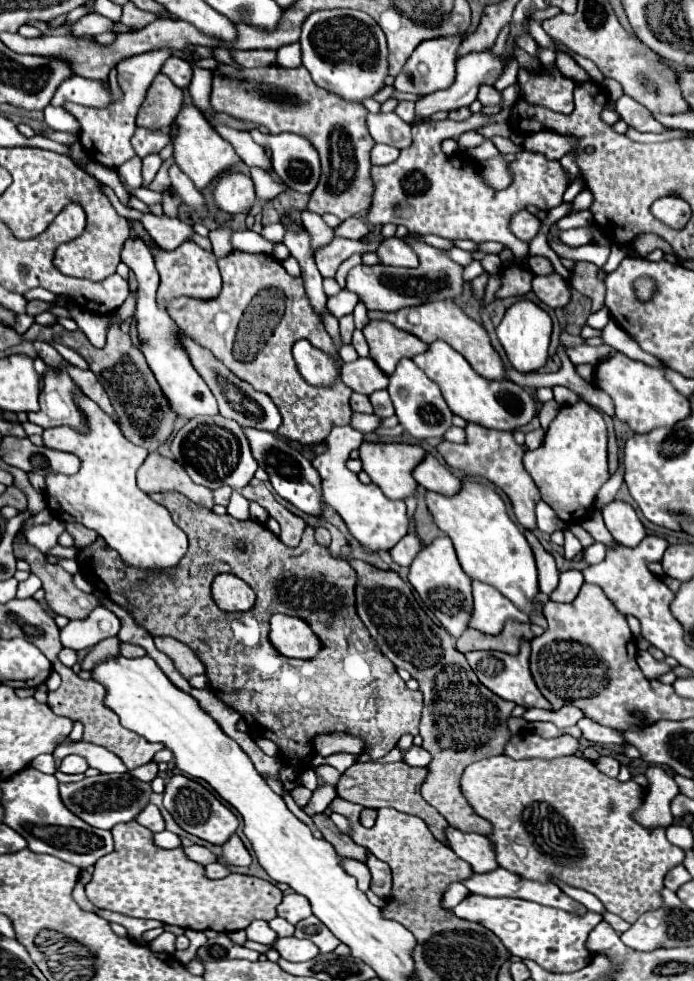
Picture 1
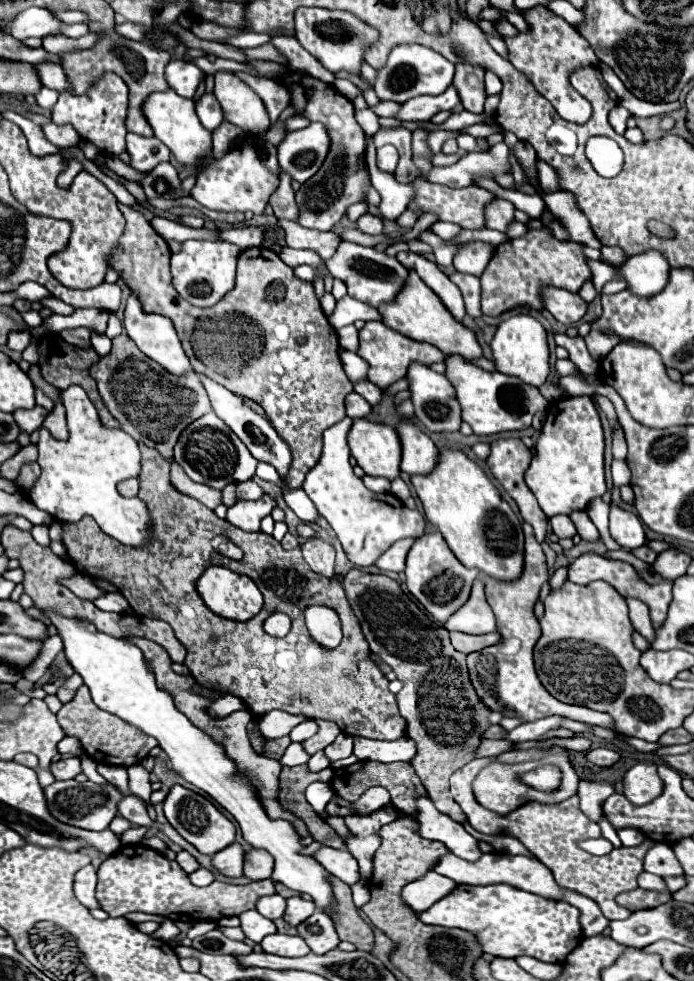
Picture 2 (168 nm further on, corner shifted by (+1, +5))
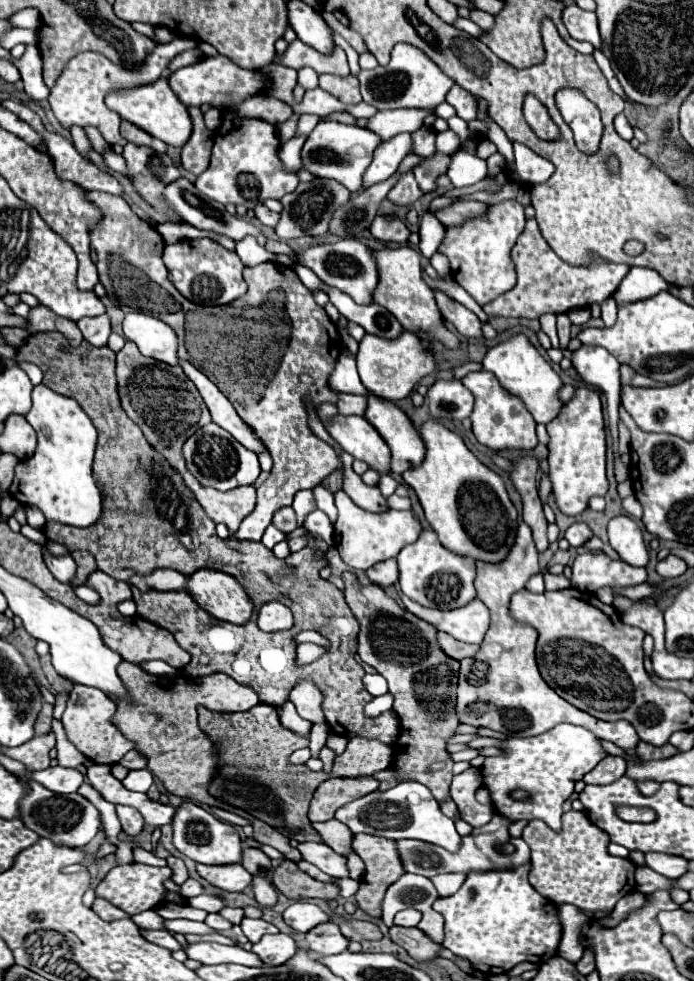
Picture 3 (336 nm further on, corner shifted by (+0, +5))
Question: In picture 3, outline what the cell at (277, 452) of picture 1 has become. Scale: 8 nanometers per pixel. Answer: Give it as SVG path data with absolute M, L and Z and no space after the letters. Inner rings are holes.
M181 361L179 363L183 367L183 371L189 375L189 379L195 383L195 387L199 389L201 397L205 399L209 413L213 417L213 421L223 427L225 431L229 431L241 445L245 445L249 451L261 455L261 453L269 453L269 449L265 447L265 443L261 443L261 439L257 439L257 433L237 415L233 403L229 403L229 399L219 391L217 385L213 385L213 381L209 381L199 369L195 369L191 363Z

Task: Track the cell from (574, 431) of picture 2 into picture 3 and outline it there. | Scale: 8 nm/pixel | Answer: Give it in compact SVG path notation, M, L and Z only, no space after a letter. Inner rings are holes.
M579 385L573 399L565 403L559 415L547 425L549 433L549 481L555 505L563 515L579 515L589 507L591 497L605 497L606 476L606 433L601 413L599 395L587 387Z

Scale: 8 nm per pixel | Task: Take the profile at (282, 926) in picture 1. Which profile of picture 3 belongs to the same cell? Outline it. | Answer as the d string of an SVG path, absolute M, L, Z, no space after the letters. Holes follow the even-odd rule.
M253 877L253 893L255 893L255 901L259 907L273 909L277 905L279 893L273 887L273 883L265 877Z

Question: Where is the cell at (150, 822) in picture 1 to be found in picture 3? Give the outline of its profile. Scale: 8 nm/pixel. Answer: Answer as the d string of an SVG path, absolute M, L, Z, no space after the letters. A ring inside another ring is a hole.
M117 805L117 817L123 825L123 831L129 833L131 837L139 835L139 831L143 829L143 817L135 807L127 807L127 805Z

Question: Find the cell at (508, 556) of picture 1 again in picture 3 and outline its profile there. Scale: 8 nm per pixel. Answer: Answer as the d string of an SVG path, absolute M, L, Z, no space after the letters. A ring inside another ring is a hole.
M429 419L419 433L427 447L425 461L417 469L405 471L403 479L415 489L441 545L475 561L501 563L517 537L517 511L507 497L503 479L485 467L465 447L463 439L439 421Z

